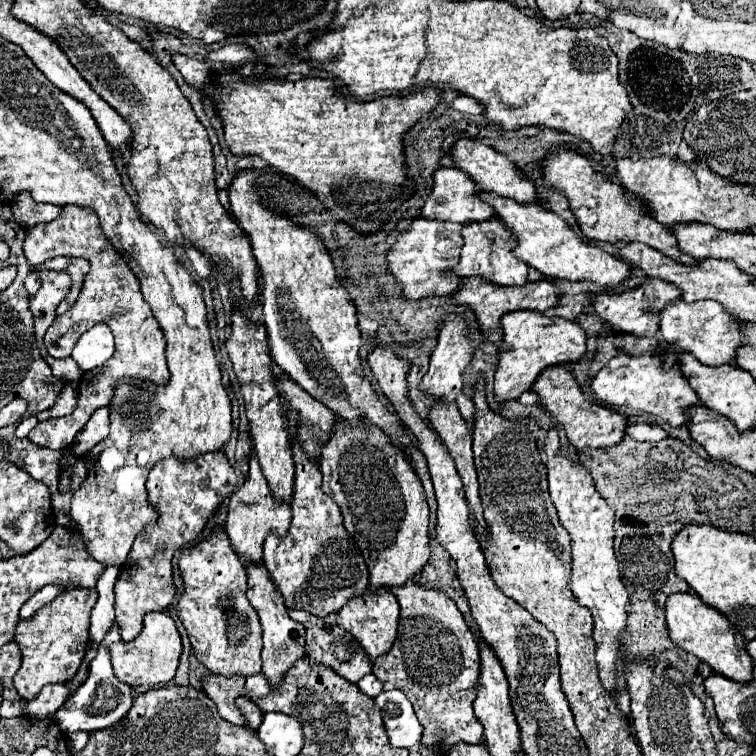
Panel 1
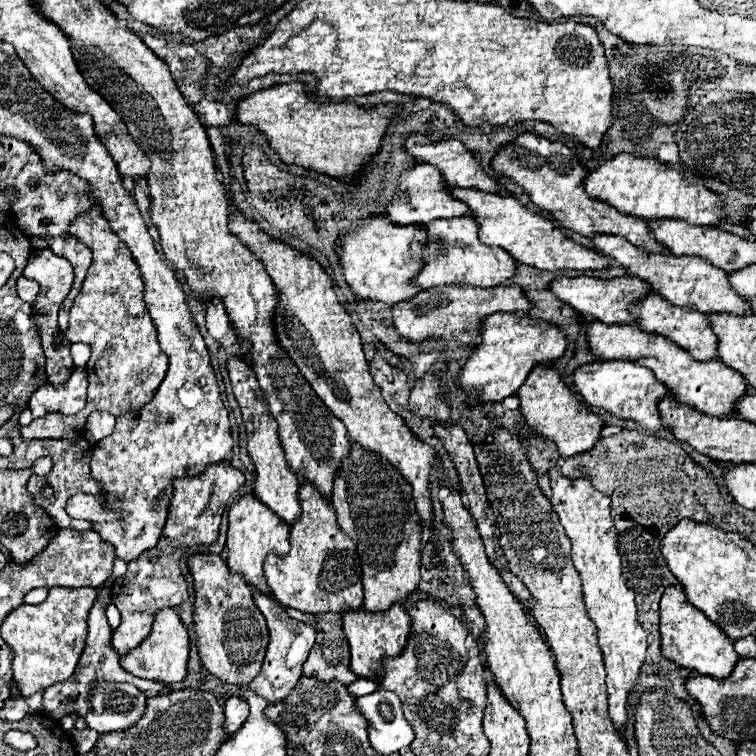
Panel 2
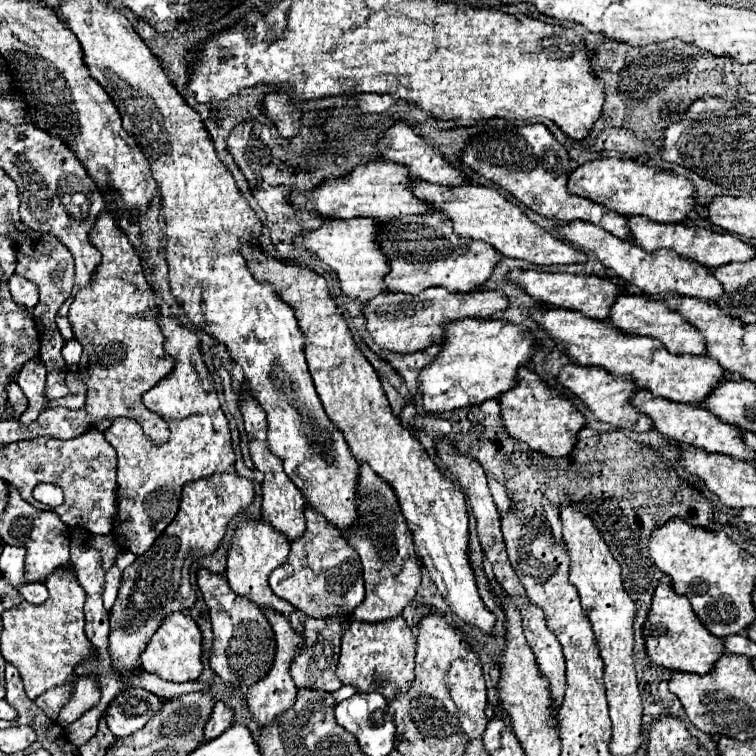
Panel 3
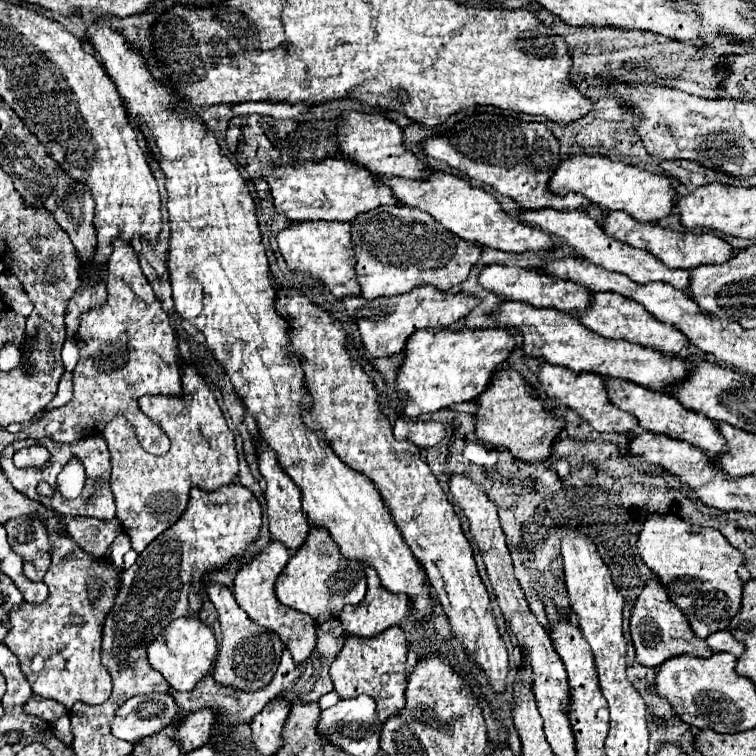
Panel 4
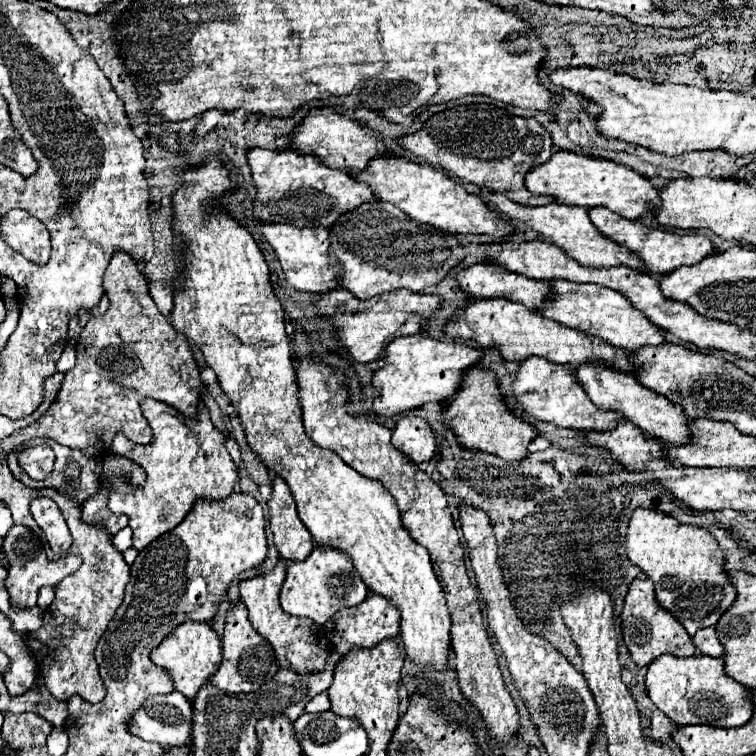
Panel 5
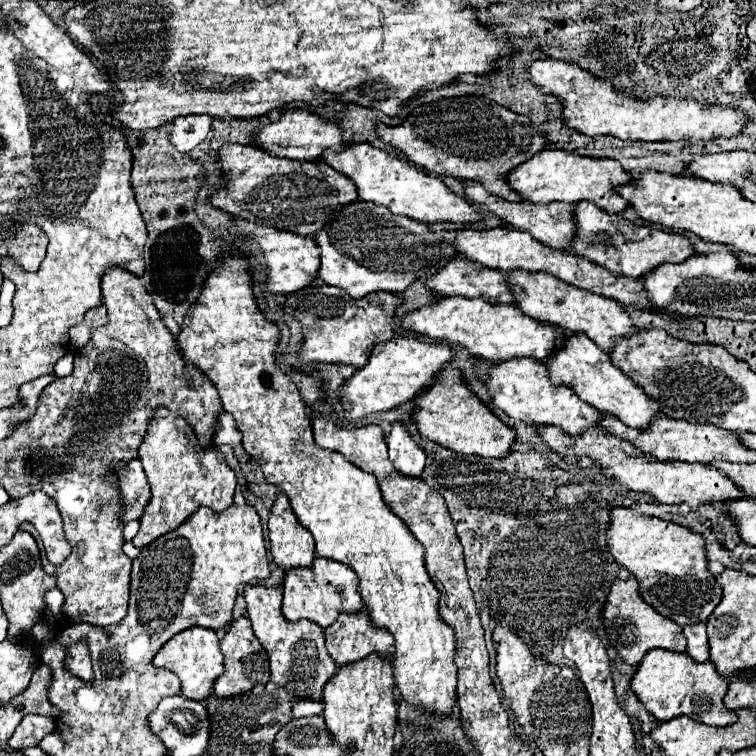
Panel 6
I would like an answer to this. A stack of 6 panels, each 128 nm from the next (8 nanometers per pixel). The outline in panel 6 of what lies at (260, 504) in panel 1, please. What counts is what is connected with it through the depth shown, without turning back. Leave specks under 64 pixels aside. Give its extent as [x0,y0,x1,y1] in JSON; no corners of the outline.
[244,586,336,700]

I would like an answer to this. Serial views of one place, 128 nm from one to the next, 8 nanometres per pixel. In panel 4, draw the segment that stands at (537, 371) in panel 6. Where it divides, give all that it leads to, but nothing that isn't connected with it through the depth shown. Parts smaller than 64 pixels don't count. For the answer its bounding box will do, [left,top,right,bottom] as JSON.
[538,362,638,432]

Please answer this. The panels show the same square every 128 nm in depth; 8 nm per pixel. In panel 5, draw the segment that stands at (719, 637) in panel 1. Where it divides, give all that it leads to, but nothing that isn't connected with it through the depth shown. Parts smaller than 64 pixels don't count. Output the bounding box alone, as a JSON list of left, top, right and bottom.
[620,578,696,666]

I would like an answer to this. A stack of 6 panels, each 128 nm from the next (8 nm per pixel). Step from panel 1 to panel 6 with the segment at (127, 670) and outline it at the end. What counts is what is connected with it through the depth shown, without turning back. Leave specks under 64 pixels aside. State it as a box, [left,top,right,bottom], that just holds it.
[154,626,222,700]

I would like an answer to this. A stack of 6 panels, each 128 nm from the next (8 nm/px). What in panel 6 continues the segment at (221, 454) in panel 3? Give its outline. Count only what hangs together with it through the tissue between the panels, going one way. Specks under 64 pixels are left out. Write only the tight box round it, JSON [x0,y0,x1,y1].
[132,410,236,548]

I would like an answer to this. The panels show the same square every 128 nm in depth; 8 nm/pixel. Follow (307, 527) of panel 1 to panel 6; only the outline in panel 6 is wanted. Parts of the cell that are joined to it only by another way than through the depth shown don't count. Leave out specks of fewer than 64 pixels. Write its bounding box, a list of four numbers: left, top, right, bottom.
[282,558,364,628]

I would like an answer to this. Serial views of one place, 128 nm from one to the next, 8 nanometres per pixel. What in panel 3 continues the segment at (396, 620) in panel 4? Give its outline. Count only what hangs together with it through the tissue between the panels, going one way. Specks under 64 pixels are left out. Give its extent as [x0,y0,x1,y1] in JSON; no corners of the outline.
[348,464,420,624]

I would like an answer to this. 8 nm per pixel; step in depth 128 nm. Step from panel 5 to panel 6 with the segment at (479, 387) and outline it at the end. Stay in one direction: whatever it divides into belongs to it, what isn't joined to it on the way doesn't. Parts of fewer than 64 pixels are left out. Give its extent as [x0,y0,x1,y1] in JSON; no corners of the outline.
[412,366,514,458]

